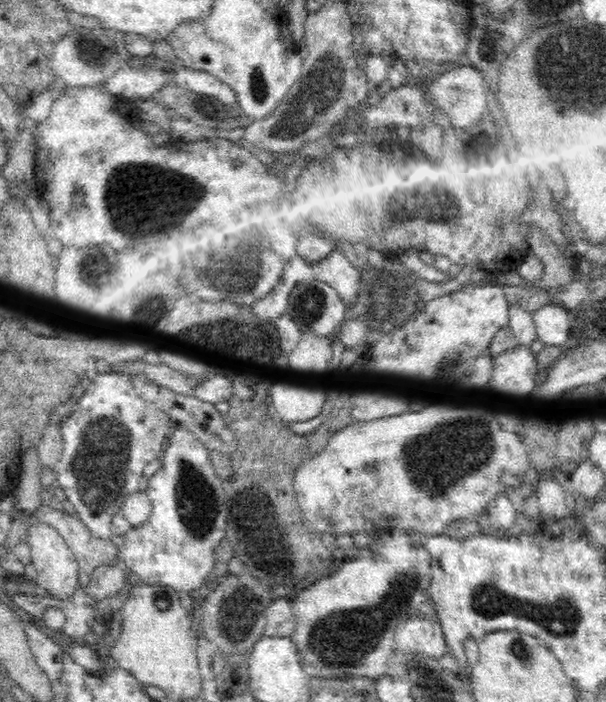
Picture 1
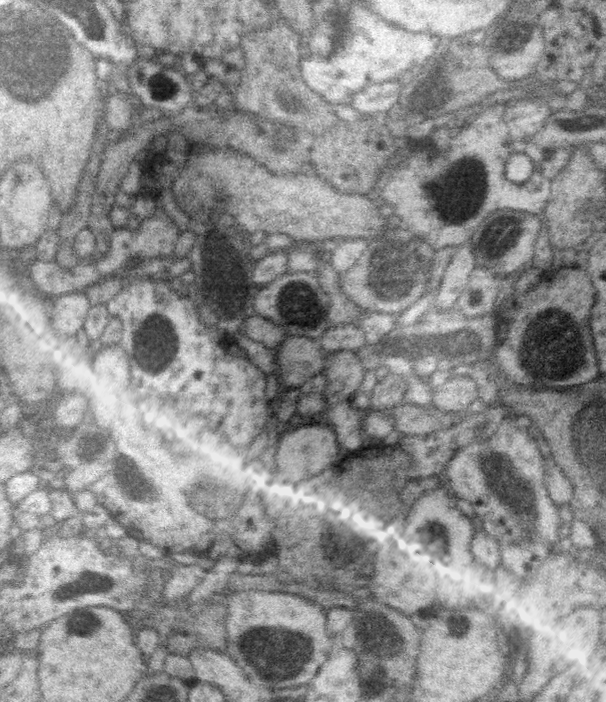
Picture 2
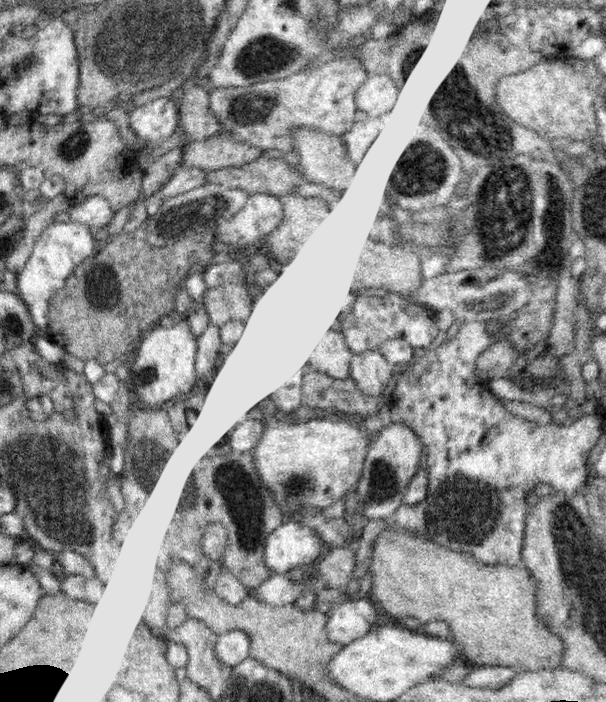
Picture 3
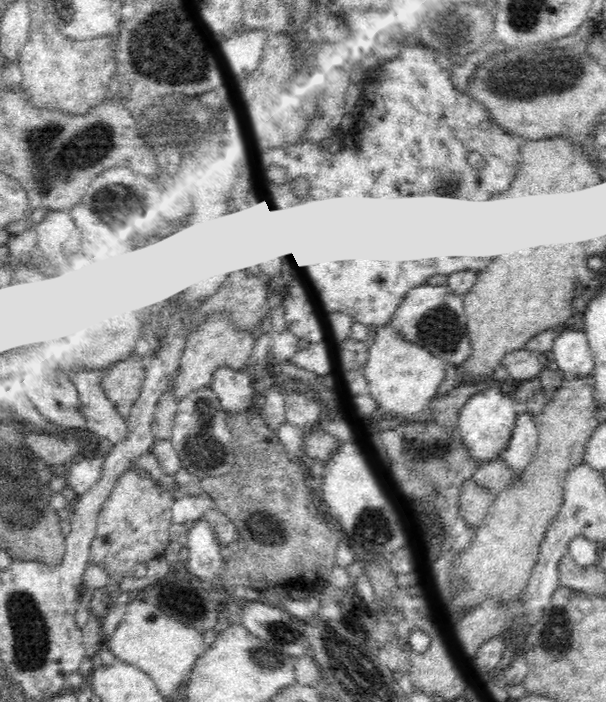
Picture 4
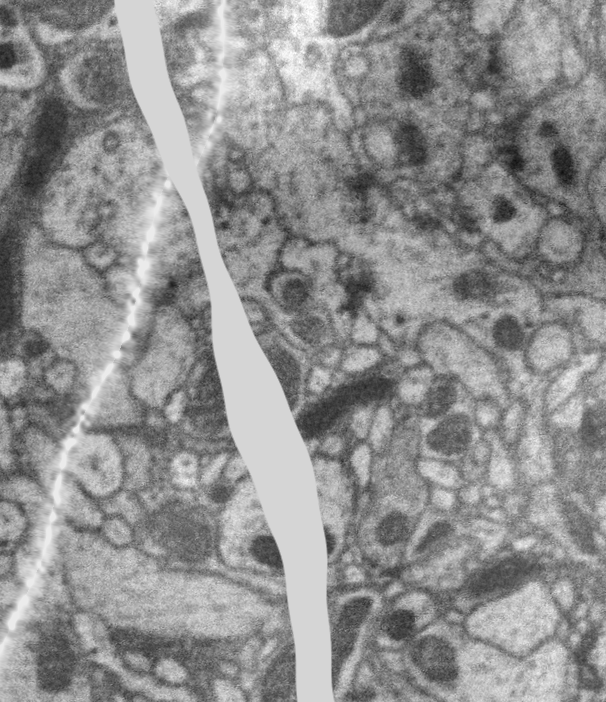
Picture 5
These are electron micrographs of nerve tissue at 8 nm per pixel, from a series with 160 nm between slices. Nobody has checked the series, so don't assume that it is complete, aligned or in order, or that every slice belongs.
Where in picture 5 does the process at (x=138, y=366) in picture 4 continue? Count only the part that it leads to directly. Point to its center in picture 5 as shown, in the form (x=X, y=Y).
(x=550, y=345)

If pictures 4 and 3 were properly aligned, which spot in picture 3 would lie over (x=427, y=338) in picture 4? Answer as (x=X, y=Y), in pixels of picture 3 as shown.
(x=371, y=481)

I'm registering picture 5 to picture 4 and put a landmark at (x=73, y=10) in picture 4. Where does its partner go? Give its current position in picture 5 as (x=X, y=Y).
(x=506, y=10)

